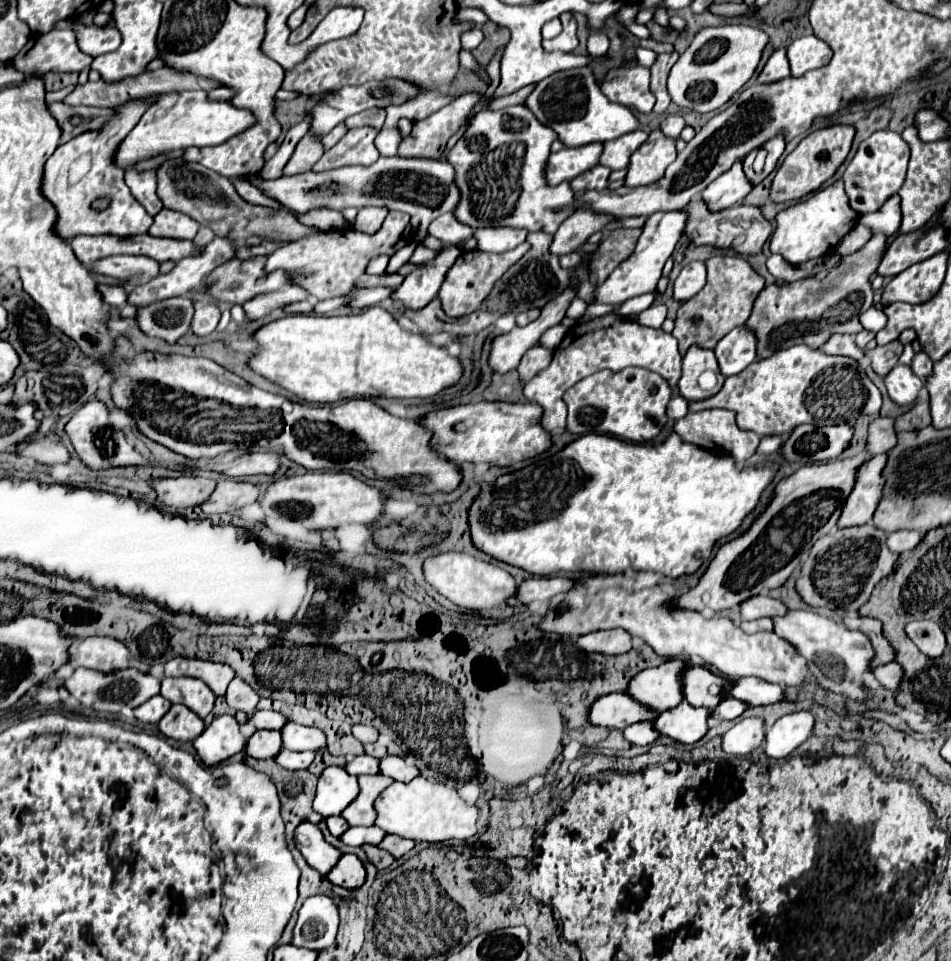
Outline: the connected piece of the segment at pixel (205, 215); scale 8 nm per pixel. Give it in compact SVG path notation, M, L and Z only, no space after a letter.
M164 159L160 167L156 169L156 195L160 197L162 205L180 213L186 213L188 217L196 219L200 225L210 227L216 235L226 235L232 239L238 239L242 243L250 235L264 235L270 239L270 243L276 241L296 241L308 233L318 233L312 227L306 227L298 223L298 219L284 209L270 209L270 207L258 207L246 203L234 189L232 181L198 165L190 163L184 159Z

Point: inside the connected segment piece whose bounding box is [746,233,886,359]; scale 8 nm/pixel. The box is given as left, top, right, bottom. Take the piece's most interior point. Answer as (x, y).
(806, 312)

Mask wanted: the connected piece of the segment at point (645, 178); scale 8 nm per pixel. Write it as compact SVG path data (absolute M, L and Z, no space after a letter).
M654 129L646 143L634 151L628 165L626 185L638 187L654 183L666 171L666 167L676 159L676 139L666 137L660 129Z

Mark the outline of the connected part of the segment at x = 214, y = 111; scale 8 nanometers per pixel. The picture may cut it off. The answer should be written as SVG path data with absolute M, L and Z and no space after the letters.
M172 91L162 93L144 111L138 125L122 141L116 153L116 163L120 167L130 167L132 159L140 161L162 151L176 151L186 147L212 147L228 141L230 137L246 131L256 123L256 117L248 109L238 109L232 103L210 101L204 91Z

